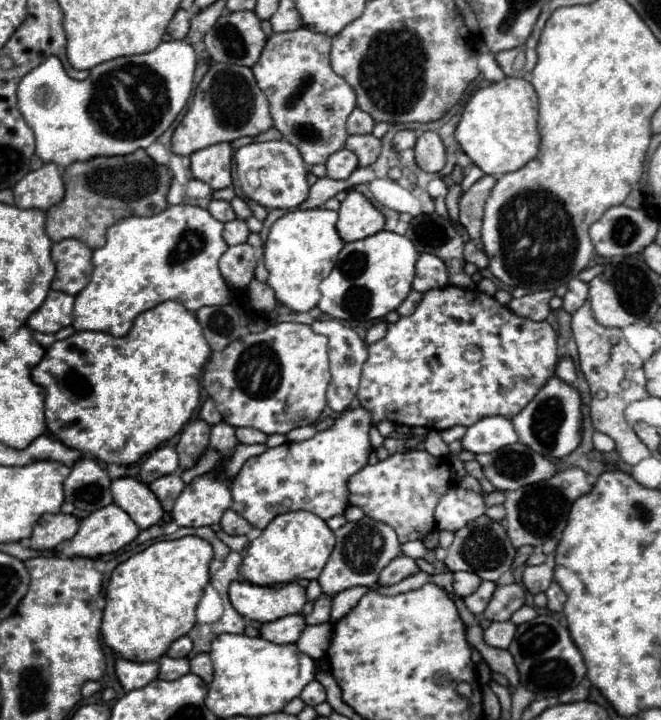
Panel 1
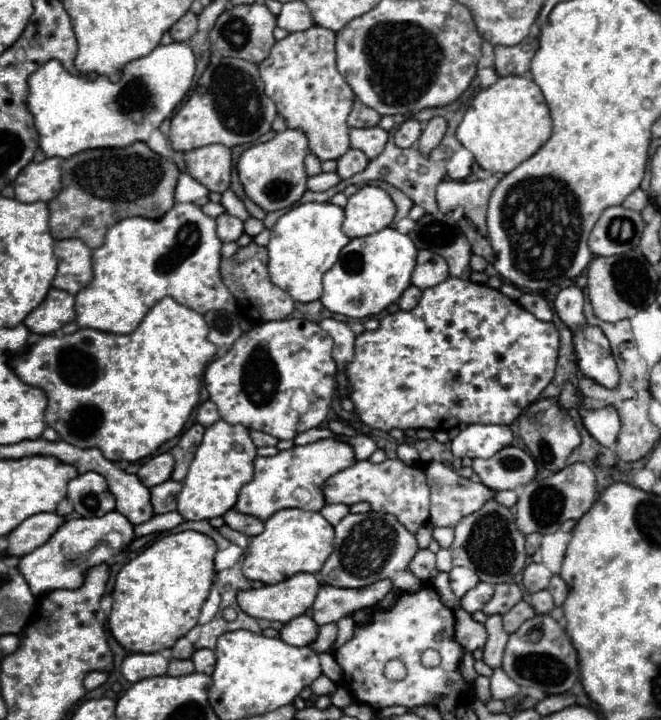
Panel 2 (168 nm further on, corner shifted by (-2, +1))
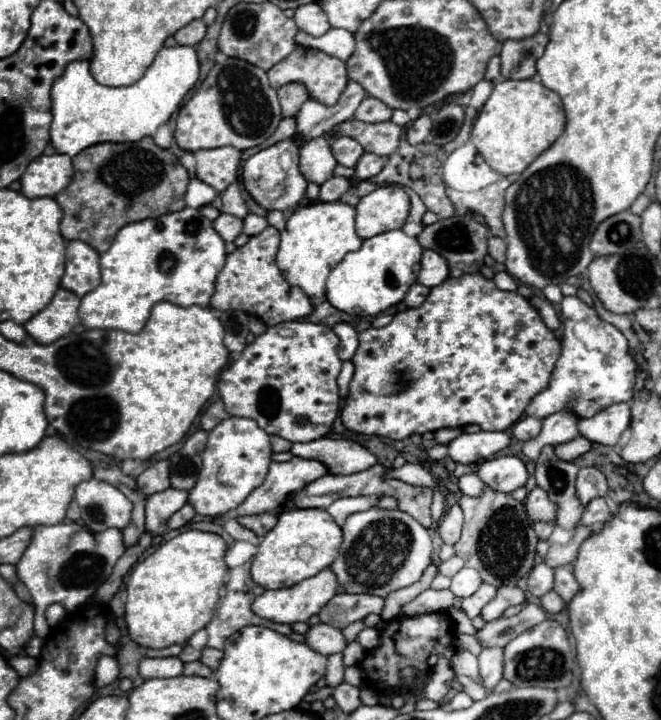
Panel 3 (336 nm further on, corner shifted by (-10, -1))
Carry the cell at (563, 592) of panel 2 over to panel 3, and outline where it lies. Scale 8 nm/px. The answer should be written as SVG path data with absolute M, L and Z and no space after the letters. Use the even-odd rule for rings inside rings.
M556 568L554 592L558 592L564 602L570 602L578 590L580 590L580 586L578 586L572 570L570 568Z

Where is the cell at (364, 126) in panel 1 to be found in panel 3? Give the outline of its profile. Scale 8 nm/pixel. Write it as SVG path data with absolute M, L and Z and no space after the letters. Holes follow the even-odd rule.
M366 96L358 110L354 112L354 118L360 120L360 122L368 122L368 124L378 124L378 122L386 122L390 120L392 116L392 110L378 98L372 98L372 96Z

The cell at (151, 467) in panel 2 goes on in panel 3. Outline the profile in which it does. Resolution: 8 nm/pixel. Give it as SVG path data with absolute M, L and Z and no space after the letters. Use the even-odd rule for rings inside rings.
M160 460L154 466L150 466L148 470L144 470L138 478L138 488L144 494L156 494L162 492L166 488L170 488L170 462L168 460Z

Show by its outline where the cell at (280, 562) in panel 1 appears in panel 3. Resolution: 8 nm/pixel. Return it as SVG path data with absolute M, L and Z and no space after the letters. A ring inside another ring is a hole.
M356 496L356 498L340 498L332 502L326 510L320 508L294 508L286 510L278 516L278 524L262 538L258 544L258 554L252 560L252 578L256 584L264 588L284 588L294 586L320 570L328 568L338 556L342 544L340 526L344 520L354 514L376 506L378 496Z

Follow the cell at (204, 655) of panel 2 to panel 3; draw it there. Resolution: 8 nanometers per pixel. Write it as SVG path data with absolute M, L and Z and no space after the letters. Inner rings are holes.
M204 648L202 650L202 662L210 668L210 670L218 670L218 666L220 666L220 660L222 660L222 650L214 650L214 648Z

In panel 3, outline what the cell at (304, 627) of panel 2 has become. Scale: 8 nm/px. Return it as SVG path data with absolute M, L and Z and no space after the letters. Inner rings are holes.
M322 622L310 626L310 630L304 636L306 636L306 644L314 652L324 654L324 656L342 652L346 648L346 640L344 640L342 632L338 628L334 628L334 626L322 624Z

